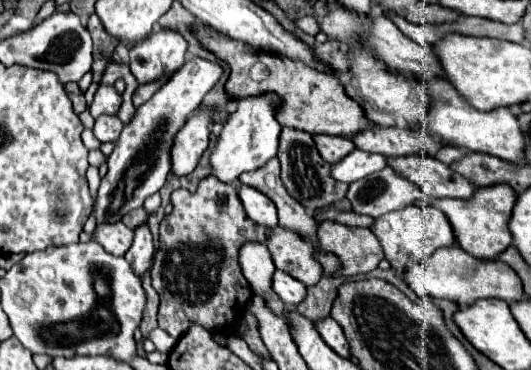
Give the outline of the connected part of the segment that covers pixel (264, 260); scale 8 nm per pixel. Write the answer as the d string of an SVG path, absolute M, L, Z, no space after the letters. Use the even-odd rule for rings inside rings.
M246 242L240 250L240 266L242 272L246 276L246 280L250 282L252 290L262 296L266 300L266 304L270 306L270 310L274 314L282 314L282 306L284 302L274 294L274 290L270 288L270 278L276 270L270 252L266 248L264 242Z

